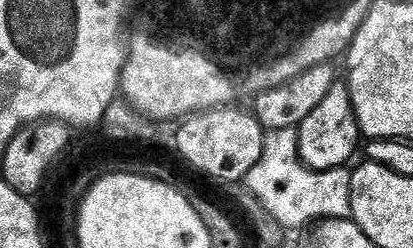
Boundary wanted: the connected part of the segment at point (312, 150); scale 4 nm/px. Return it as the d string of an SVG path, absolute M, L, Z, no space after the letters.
M335 80L328 95L316 106L316 111L304 119L298 128L298 154L309 169L323 173L329 169L340 169L349 166L354 152L358 149L358 141L363 140L362 128L358 126L358 116L354 110L349 84L345 80Z

